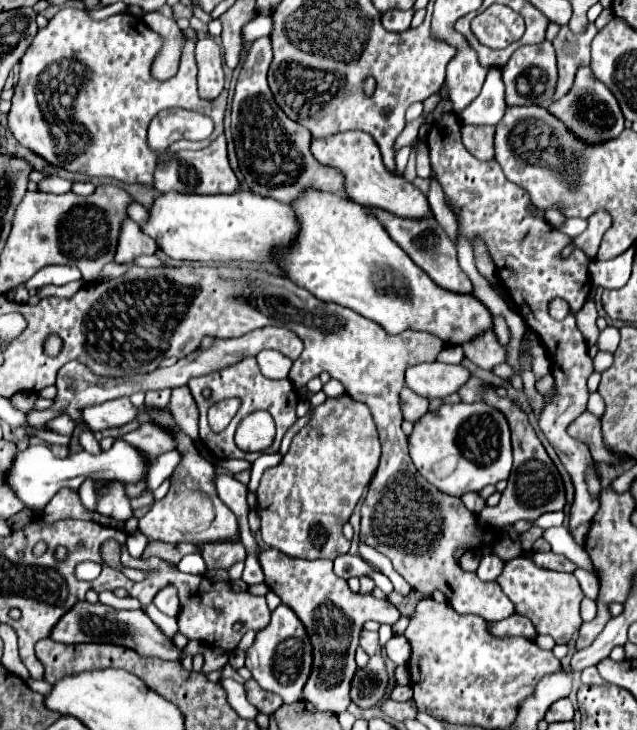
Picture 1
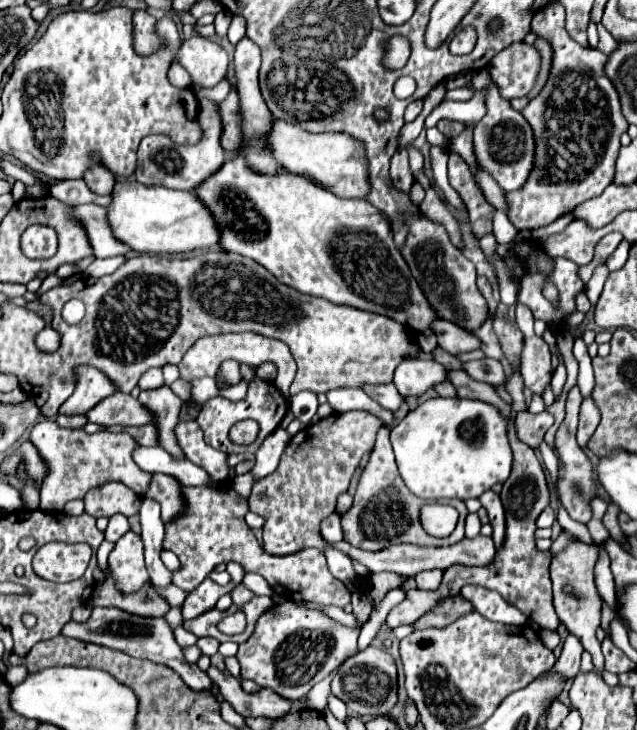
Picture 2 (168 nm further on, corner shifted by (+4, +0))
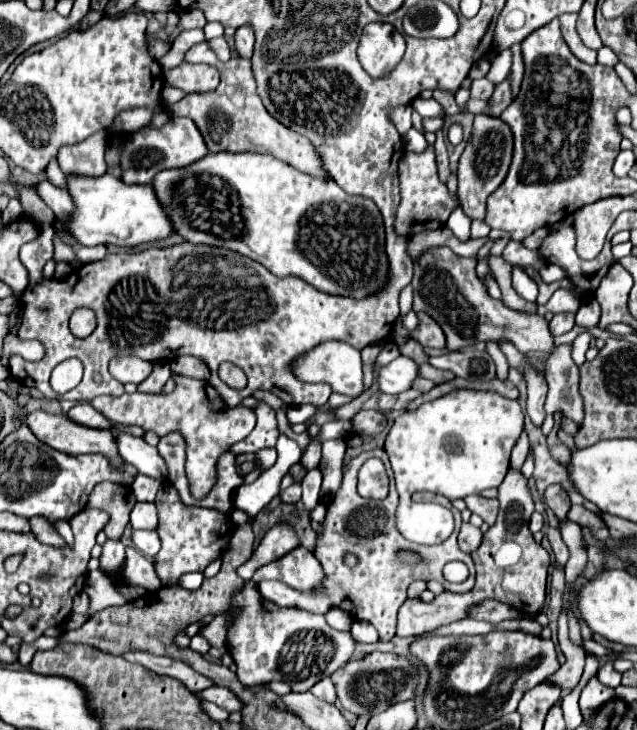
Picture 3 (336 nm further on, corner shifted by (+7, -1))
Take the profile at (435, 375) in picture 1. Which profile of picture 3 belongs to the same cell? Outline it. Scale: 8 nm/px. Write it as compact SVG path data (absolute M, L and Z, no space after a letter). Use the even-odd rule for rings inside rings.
M405 356L395 358L387 366L377 366L373 362L371 370L373 370L373 374L377 372L379 390L383 394L401 394L401 392L409 390L411 382L419 376L417 374L417 364L411 358L405 358Z

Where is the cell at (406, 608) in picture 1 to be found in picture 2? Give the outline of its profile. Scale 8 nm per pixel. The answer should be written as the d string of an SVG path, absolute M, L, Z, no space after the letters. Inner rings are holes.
M450 595L450 597L444 597L440 599L428 613L424 613L416 623L412 623L414 629L424 629L424 627L442 627L442 625L448 625L452 623L454 619L458 619L460 615L472 611L472 605L460 597L460 595Z

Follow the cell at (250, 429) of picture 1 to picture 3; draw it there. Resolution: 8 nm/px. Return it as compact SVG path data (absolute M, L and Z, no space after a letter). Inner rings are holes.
M173 376L175 390L171 394L123 394L123 396L97 396L91 400L91 406L99 410L107 420L113 424L123 426L141 426L143 430L155 432L159 438L179 432L187 444L187 462L185 462L185 474L189 480L191 494L201 500L205 498L213 484L217 482L217 460L219 456L231 448L235 442L241 442L249 436L249 432L255 428L255 412L247 406L235 406L225 408L225 402L221 396L217 396L217 390L207 380L195 380L187 376Z

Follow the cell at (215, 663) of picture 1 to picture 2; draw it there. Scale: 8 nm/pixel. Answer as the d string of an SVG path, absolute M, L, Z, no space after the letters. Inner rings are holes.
M94 607L88 621L84 621L84 623L68 621L64 625L64 629L62 629L62 635L74 637L74 639L86 641L86 643L104 645L104 647L122 651L122 653L126 653L130 657L162 663L162 665L174 669L178 675L182 675L184 683L194 691L210 689L210 685L212 685L212 681L206 677L206 673L198 665L190 665L184 659L184 653L182 653L180 645L176 643L170 625L162 617L160 619L140 619L140 615L128 615L128 613L124 613L124 611L116 609L116 607Z

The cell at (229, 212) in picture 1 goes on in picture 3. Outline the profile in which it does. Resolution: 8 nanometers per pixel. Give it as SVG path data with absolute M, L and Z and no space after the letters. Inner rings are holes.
M65 174L65 180L67 180L67 192L71 194L75 208L65 222L55 220L53 228L55 232L61 230L69 232L81 246L111 244L133 248L141 242L153 242L173 234L173 226L165 216L161 204L157 202L153 188L127 186L111 174L103 176Z

